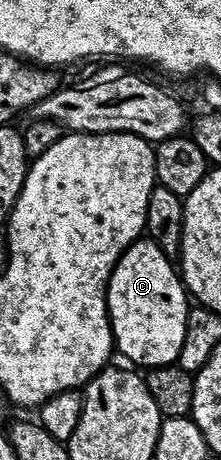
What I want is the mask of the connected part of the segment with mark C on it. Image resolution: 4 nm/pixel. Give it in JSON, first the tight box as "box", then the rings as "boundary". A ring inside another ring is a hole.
{"box":[108,238,190,370],"boundary":[[[147,238],[136,240],[118,258],[112,276],[108,280],[108,317],[115,351],[119,355],[121,352],[129,360],[125,360],[129,365],[151,370],[177,363],[182,350],[182,338],[186,335],[186,314],[189,307],[190,297],[173,257],[167,256],[152,240]]]}

